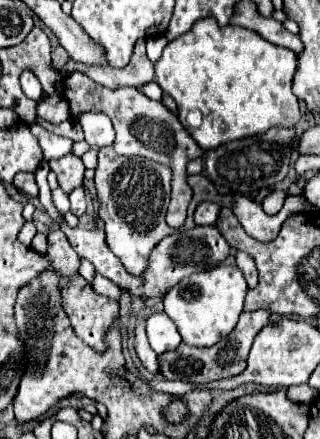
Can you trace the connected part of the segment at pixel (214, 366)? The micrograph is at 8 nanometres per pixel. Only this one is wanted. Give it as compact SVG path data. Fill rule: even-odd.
M268 310L242 312L236 328L224 340L220 340L218 344L214 344L210 348L196 348L196 346L188 346L182 342L178 348L158 356L160 374L166 380L184 380L184 382L192 382L192 384L206 384L212 380L220 380L220 378L240 374L246 368L246 358L248 358L252 340L268 324L268 318L270 318Z

